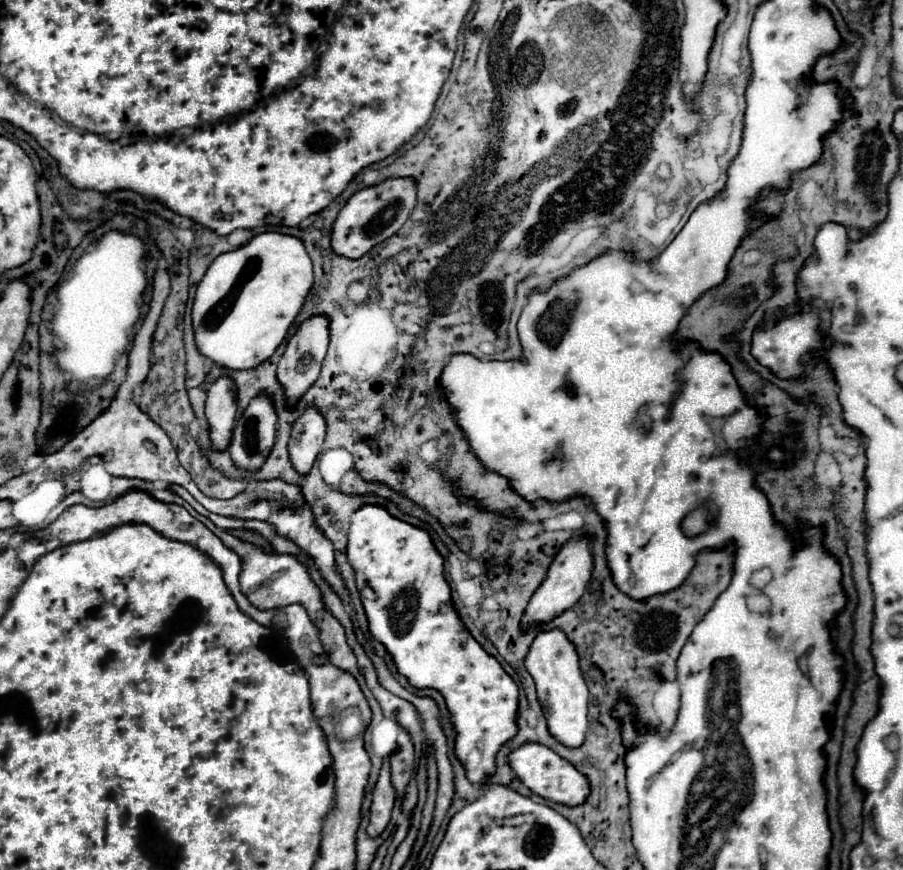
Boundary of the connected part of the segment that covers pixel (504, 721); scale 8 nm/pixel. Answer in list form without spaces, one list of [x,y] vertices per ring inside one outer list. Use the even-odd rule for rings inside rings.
[[[362,506],[352,516],[348,534],[348,562],[356,576],[356,586],[362,596],[372,638],[386,646],[398,674],[402,674],[410,686],[434,688],[444,696],[450,722],[456,732],[454,752],[466,770],[466,778],[470,782],[482,782],[496,768],[494,756],[498,748],[516,734],[518,686],[504,672],[498,660],[486,654],[462,626],[456,610],[452,608],[450,586],[444,578],[444,560],[436,552],[430,536],[420,528],[392,518],[382,506]]]

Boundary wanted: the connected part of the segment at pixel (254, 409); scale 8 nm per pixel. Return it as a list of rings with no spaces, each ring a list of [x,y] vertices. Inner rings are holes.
[[[260,394],[236,422],[232,444],[228,448],[232,462],[242,470],[260,470],[274,446],[274,436],[276,412],[270,398]]]

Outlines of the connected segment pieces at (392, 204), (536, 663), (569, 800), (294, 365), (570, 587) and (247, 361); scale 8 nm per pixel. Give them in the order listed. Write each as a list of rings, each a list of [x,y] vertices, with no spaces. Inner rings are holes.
[[[388,178],[382,184],[356,192],[338,212],[332,226],[332,252],[356,260],[376,244],[394,236],[416,206],[416,182],[412,178]]]
[[[560,630],[540,632],[526,656],[526,670],[534,678],[538,700],[544,710],[544,718],[548,724],[548,732],[564,746],[578,748],[584,744],[586,728],[588,728],[588,688],[584,684],[578,654],[574,644]]]
[[[526,742],[522,746],[518,746],[516,750],[512,750],[508,754],[508,766],[512,768],[512,772],[518,776],[518,780],[530,788],[534,794],[552,800],[552,802],[560,802],[566,806],[578,806],[586,800],[588,792],[590,792],[590,784],[588,778],[582,776],[570,762],[566,762],[564,758],[560,758],[556,752],[552,752],[550,748],[544,748],[542,744],[536,742]]]
[[[326,316],[308,318],[306,322],[300,324],[298,332],[288,340],[286,352],[282,354],[282,358],[278,362],[278,370],[276,370],[276,378],[284,388],[288,410],[292,410],[300,402],[304,392],[318,380],[322,360],[326,356],[326,348],[328,348],[328,318]]]
[[[578,538],[574,542],[564,544],[550,566],[546,580],[540,584],[540,588],[530,598],[530,602],[524,610],[524,616],[522,616],[522,628],[530,630],[538,624],[548,624],[550,620],[560,616],[560,612],[572,608],[580,600],[580,596],[584,594],[590,574],[592,574],[592,554],[590,554],[588,538]]]
[[[264,232],[238,250],[220,254],[200,280],[192,304],[198,352],[228,370],[260,366],[284,342],[310,288],[312,262],[294,236]]]

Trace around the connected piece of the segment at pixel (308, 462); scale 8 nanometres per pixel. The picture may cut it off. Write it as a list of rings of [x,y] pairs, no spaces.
[[[306,408],[306,412],[296,420],[292,436],[288,442],[290,462],[300,474],[308,474],[322,452],[326,422],[316,408]]]

